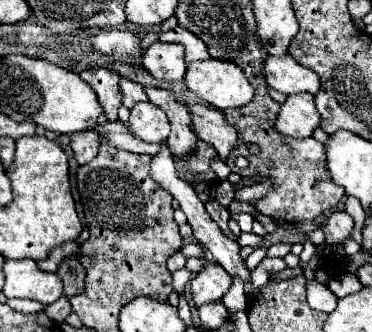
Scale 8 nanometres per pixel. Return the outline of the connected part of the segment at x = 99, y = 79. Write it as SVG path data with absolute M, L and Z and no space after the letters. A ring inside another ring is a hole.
M91 68L91 70L85 70L81 78L87 84L91 84L91 88L95 90L99 104L105 110L107 120L117 120L117 110L121 106L121 94L117 90L117 80L121 76L105 68Z

